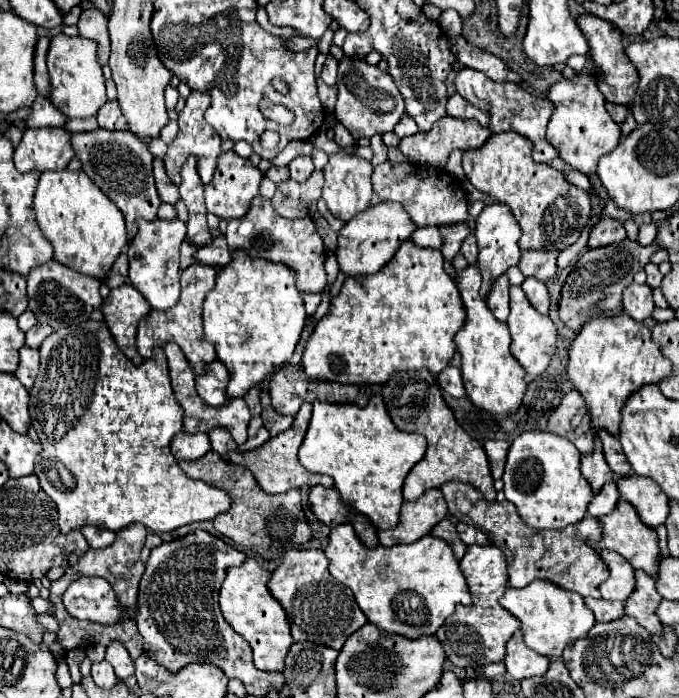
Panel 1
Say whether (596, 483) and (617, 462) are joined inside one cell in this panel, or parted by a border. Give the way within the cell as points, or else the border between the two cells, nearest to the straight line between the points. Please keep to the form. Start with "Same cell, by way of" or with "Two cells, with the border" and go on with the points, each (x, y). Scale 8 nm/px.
Two cells, with the border (596, 437), (600, 438), (600, 441), (602, 442), (605, 460), (607, 461), (609, 468), (611, 468), (612, 473), (615, 474), (617, 478)

